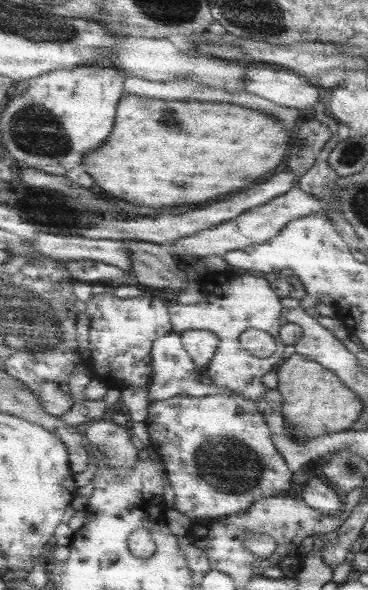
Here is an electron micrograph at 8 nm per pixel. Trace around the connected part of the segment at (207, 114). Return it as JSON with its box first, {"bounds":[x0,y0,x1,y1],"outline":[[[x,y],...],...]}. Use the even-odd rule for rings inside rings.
{"bounds":[85,93,293,207],"outline":[[[129,93],[121,99],[117,113],[119,117],[115,123],[115,133],[111,133],[107,139],[107,145],[87,155],[85,169],[93,175],[97,185],[111,195],[145,207],[203,203],[219,195],[251,187],[285,161],[287,149],[291,149],[293,141],[291,131],[287,131],[283,125],[277,125],[275,117],[229,103],[161,101],[143,99]]]}

